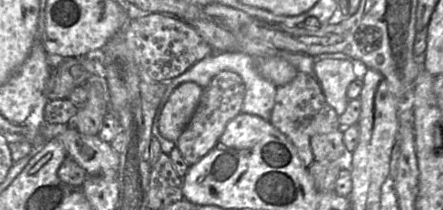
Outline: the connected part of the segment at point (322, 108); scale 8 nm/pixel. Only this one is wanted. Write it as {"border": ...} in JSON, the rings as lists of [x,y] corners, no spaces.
{"border":[[[299,71],[290,83],[277,87],[269,122],[292,142],[303,165],[309,168],[314,161],[311,149],[312,137],[340,129],[338,119],[339,116],[327,103],[316,78]]]}

